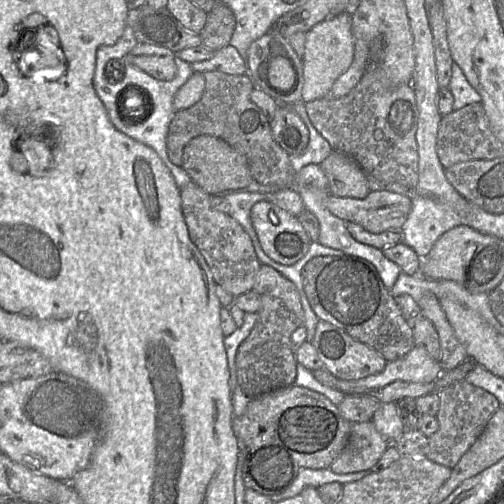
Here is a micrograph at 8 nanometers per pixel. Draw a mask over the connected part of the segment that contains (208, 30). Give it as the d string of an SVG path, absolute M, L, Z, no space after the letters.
M216 2L208 12L205 27L199 34L202 45L213 51L228 45L235 26L236 20L232 9L224 3Z

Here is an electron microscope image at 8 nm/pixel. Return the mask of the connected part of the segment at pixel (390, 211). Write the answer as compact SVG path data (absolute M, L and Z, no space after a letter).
M371 191L363 199L337 197L327 194L325 205L336 217L346 221L355 222L367 231L378 234L391 229L401 229L406 222L412 208L411 199L408 196L390 191Z

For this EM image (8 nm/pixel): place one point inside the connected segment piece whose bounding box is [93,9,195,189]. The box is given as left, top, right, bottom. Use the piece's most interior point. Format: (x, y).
(115, 79)

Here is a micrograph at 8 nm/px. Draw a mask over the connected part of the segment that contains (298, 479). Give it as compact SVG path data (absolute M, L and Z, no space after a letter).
M330 468L323 469L302 469L298 472L291 484L281 493L269 496L273 502L282 501L296 495L299 495L306 487L315 487L338 482L342 485L348 482L353 482L362 479L372 473L370 469L347 474L336 474Z

